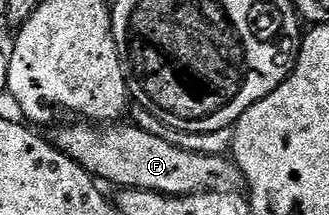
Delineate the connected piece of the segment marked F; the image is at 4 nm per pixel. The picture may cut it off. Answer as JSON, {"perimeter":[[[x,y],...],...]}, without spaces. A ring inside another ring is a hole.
{"perimeter":[[[76,121],[73,127],[57,129],[54,143],[62,154],[69,155],[97,180],[105,179],[116,189],[153,191],[159,195],[194,195],[201,191],[236,193],[245,186],[244,174],[231,158],[178,149],[178,145],[170,145],[170,141],[162,141],[162,137],[154,137],[154,133],[146,133],[146,129],[135,125],[116,126],[120,125],[89,125]]]}

